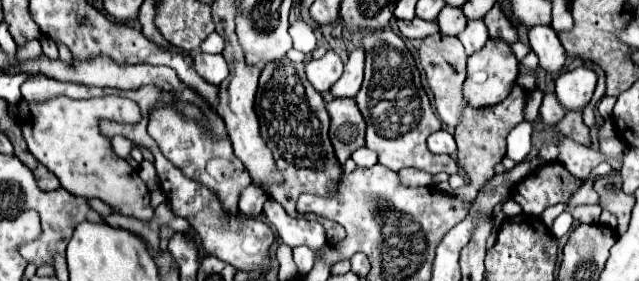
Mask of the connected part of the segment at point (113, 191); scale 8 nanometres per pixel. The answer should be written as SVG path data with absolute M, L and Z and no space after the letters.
M116 95L86 101L54 97L44 103L22 99L18 109L18 119L22 122L22 133L30 153L60 179L60 185L66 191L88 199L98 197L104 203L118 207L120 213L134 215L142 221L150 221L154 217L154 209L150 207L150 193L146 191L144 181L138 177L138 171L132 169L122 157L118 157L110 147L110 139L102 137L98 131L100 119L138 123L141 112L134 101Z

